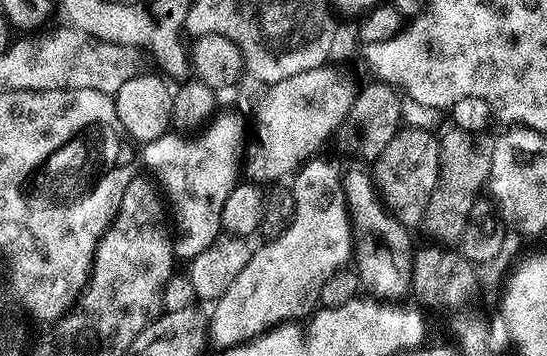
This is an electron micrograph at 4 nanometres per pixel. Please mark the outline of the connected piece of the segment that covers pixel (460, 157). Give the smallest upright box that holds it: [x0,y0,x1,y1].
[421,126,493,246]

